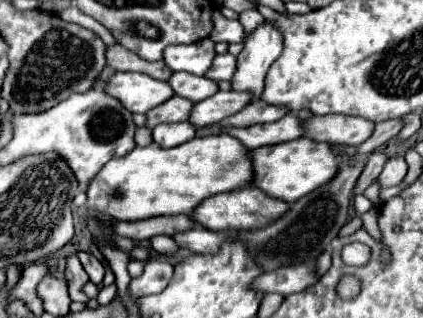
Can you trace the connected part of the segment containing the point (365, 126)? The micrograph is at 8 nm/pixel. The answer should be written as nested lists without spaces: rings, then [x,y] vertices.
[[[325,115],[305,121],[305,129],[309,129],[307,137],[315,141],[361,145],[373,135],[375,123],[355,115]]]

